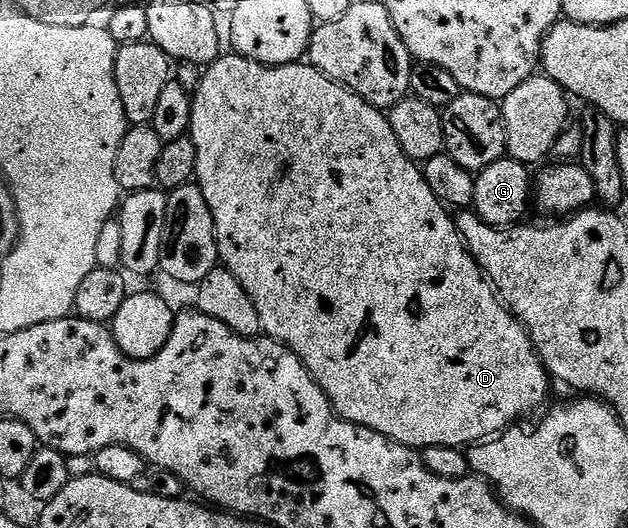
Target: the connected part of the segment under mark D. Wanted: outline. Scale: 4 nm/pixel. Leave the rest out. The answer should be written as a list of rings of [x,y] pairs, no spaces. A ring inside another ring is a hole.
[[[222,55],[217,61],[207,66],[203,70],[200,78],[200,86],[192,97],[192,124],[190,126],[190,136],[196,148],[196,176],[195,184],[199,185],[202,195],[212,212],[214,227],[216,228],[216,246],[220,252],[220,261],[223,268],[230,270],[234,279],[242,283],[246,295],[254,303],[254,311],[258,311],[261,330],[269,338],[275,339],[280,344],[298,355],[298,359],[306,367],[306,371],[316,380],[318,387],[328,396],[328,401],[332,409],[343,421],[349,421],[355,425],[366,427],[370,431],[378,431],[378,435],[386,435],[386,439],[397,441],[400,445],[407,445],[408,448],[423,451],[435,445],[454,445],[457,447],[471,447],[477,443],[483,443],[509,428],[513,423],[519,422],[523,413],[532,413],[548,397],[548,384],[550,378],[544,364],[540,362],[539,355],[528,338],[528,332],[520,324],[508,309],[508,306],[500,300],[497,292],[492,287],[491,281],[484,275],[480,264],[472,258],[468,252],[468,246],[460,238],[460,232],[456,230],[456,222],[453,214],[430,191],[430,183],[426,183],[421,166],[417,162],[411,161],[402,151],[398,143],[398,135],[390,127],[387,116],[381,110],[375,109],[370,103],[366,103],[356,93],[351,93],[344,85],[339,85],[337,81],[330,80],[326,75],[322,75],[312,65],[307,63],[297,63],[295,65],[259,65],[245,57],[235,55]]]

